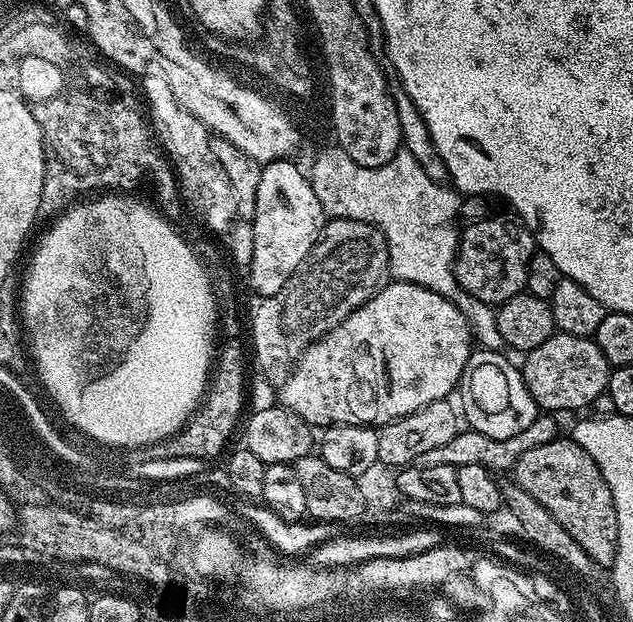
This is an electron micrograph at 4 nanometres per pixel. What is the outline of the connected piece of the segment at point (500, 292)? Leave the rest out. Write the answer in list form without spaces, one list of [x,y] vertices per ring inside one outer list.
[[[518,218],[479,219],[458,236],[454,271],[457,284],[478,301],[498,305],[509,301],[509,297],[524,294],[527,285],[529,257],[537,249],[532,235]]]

